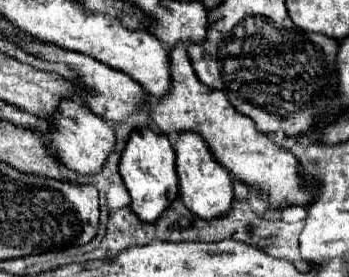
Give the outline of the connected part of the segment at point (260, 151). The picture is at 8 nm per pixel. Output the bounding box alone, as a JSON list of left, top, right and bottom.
[149,46,317,208]

